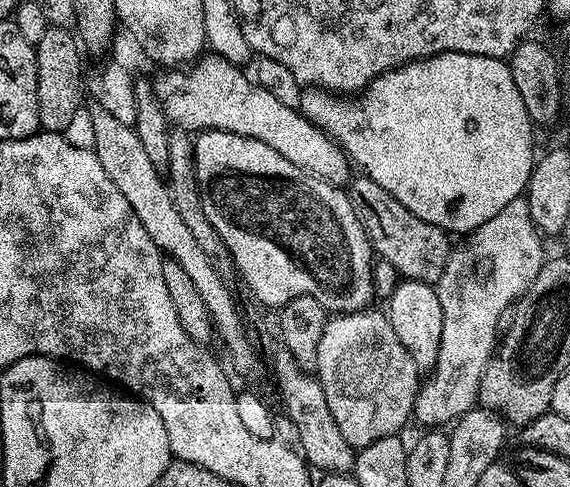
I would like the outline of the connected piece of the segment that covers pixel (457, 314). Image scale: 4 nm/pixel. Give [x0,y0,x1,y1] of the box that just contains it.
[412,196,546,428]

